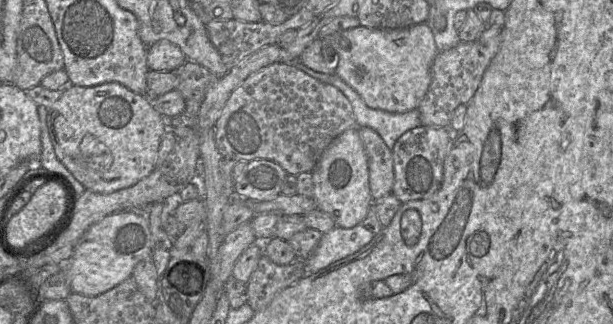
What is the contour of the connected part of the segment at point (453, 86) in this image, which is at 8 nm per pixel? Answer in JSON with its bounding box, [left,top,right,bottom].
[415,26,501,128]

